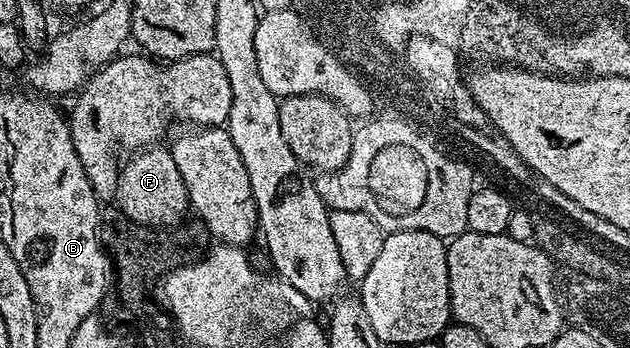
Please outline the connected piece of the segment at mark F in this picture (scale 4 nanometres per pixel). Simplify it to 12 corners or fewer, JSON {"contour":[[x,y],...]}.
{"contour":[[169,146],[121,164],[116,204],[130,223],[169,229],[188,215]]}

